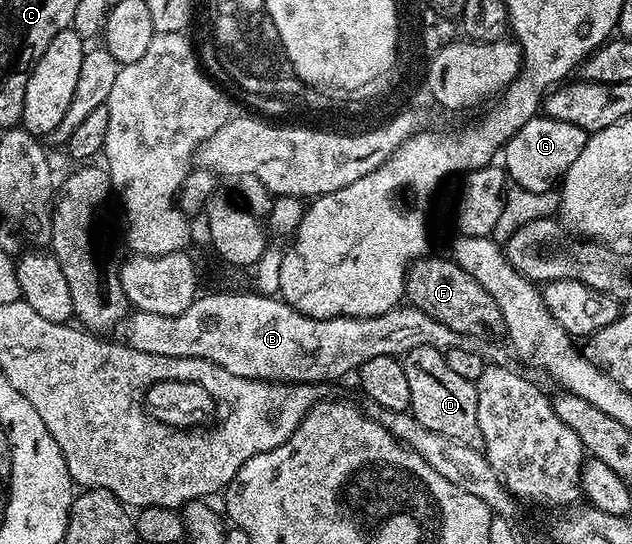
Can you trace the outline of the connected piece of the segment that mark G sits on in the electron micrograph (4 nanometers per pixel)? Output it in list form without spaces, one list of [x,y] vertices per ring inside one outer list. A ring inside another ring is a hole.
[[[538,115],[523,123],[515,135],[511,135],[503,150],[503,168],[508,180],[516,188],[535,191],[536,193],[550,192],[564,177],[565,173],[579,159],[579,151],[587,143],[589,134],[583,127],[575,127],[575,123],[563,123],[563,119],[551,119]]]

